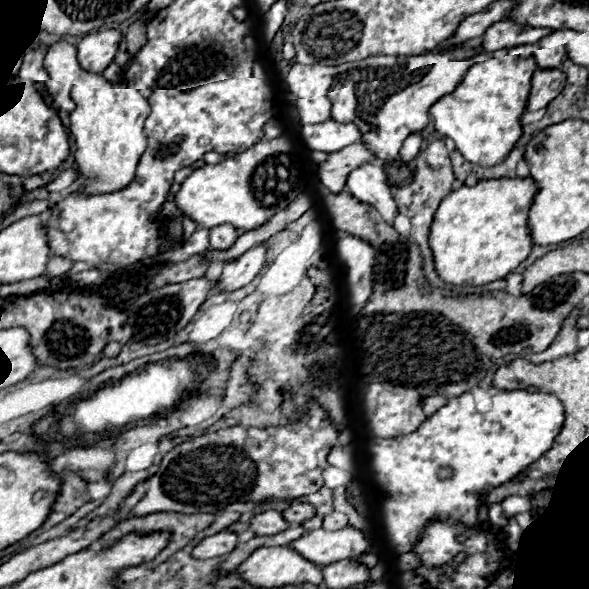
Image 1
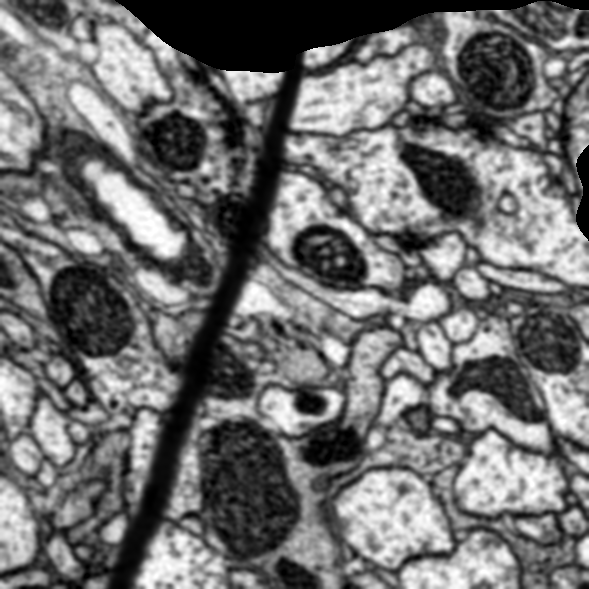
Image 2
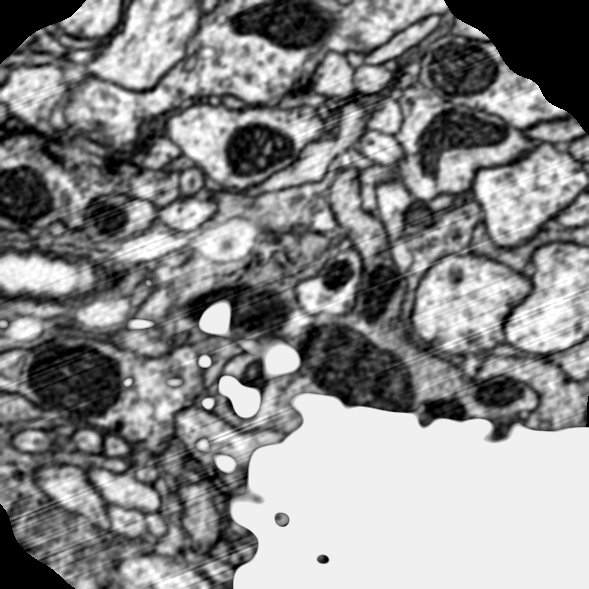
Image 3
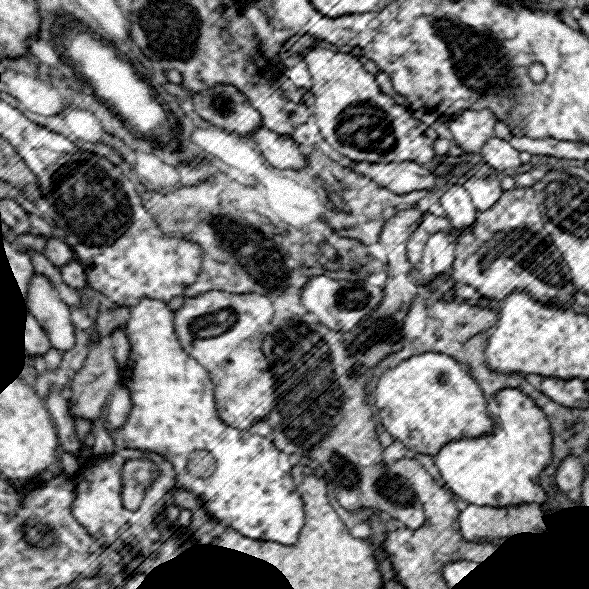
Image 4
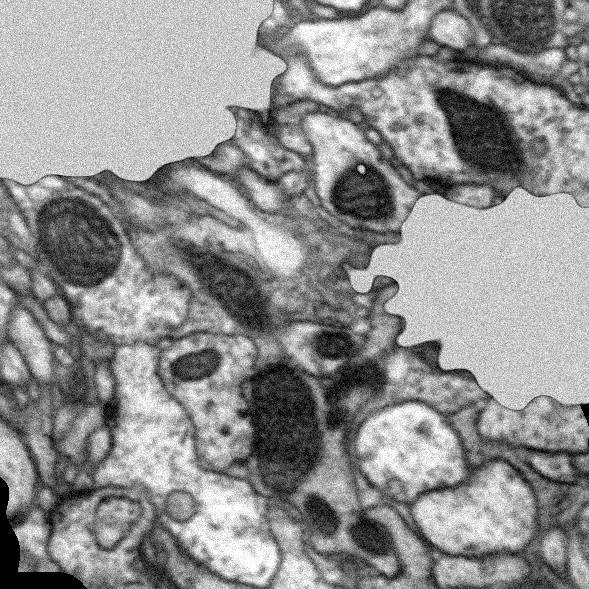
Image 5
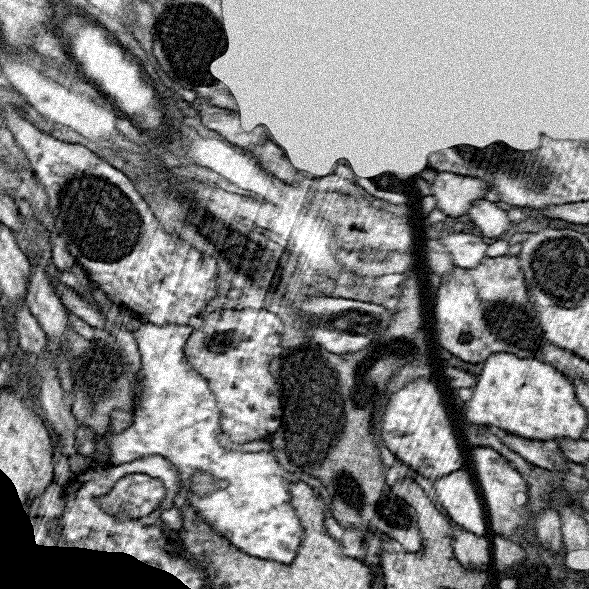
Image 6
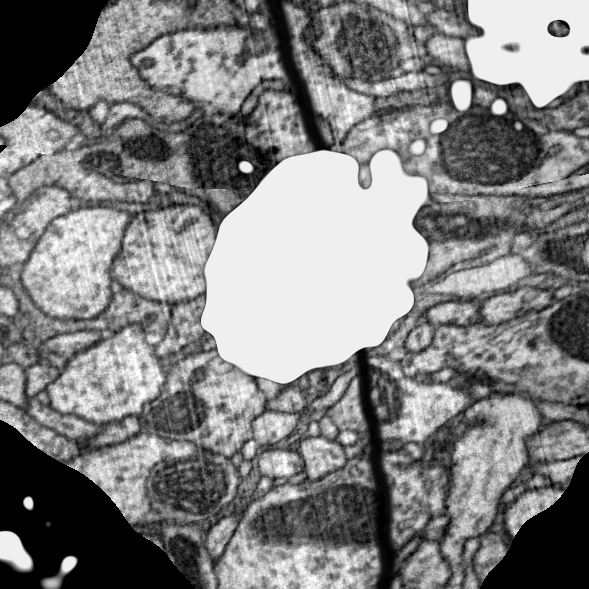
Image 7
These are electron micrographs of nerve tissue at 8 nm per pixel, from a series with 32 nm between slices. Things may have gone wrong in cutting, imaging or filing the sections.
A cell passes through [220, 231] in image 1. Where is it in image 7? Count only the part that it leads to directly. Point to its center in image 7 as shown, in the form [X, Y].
[420, 337]

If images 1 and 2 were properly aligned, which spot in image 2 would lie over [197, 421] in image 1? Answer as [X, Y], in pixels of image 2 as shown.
[143, 287]

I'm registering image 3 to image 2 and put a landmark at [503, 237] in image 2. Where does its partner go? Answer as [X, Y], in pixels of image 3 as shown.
[363, 21]

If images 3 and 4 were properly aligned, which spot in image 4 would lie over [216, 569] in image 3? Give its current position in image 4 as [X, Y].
[69, 437]

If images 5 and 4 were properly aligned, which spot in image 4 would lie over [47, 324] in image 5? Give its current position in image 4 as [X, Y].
[62, 287]

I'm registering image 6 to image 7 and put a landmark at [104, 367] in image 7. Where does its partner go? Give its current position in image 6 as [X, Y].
[519, 409]

